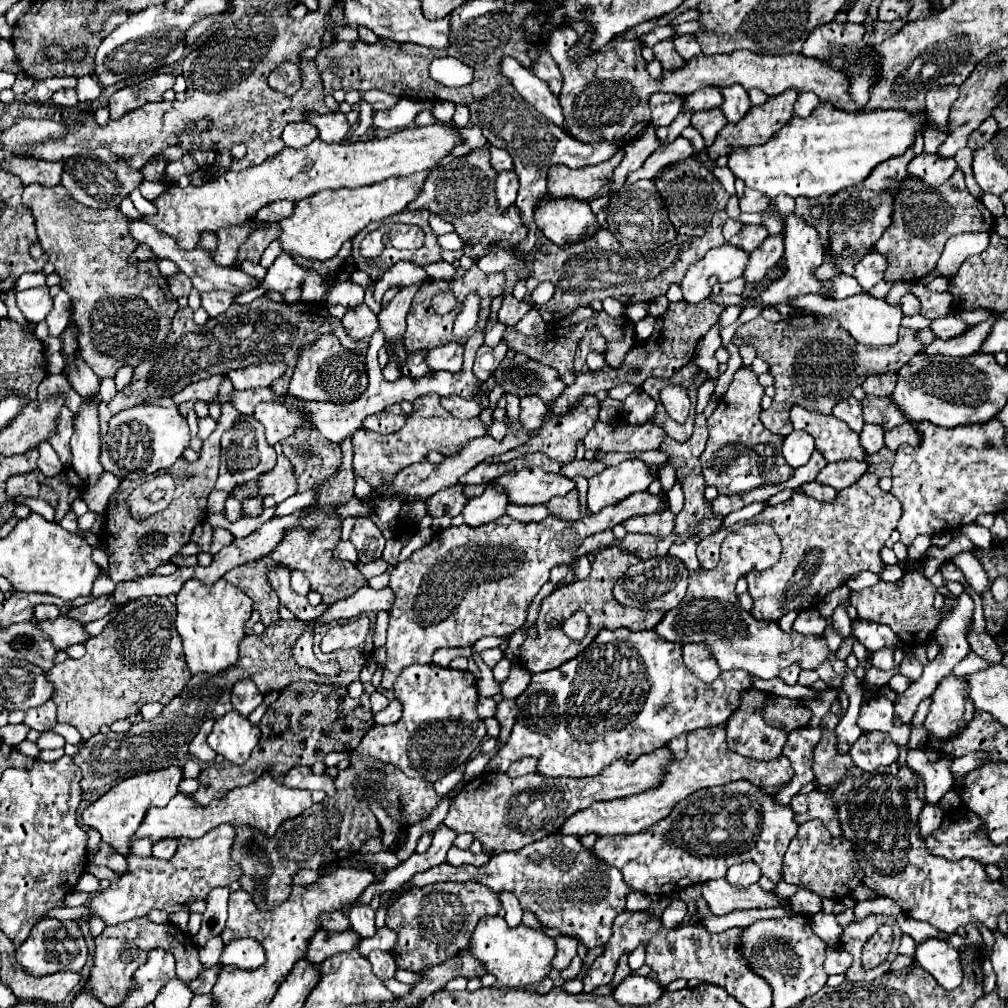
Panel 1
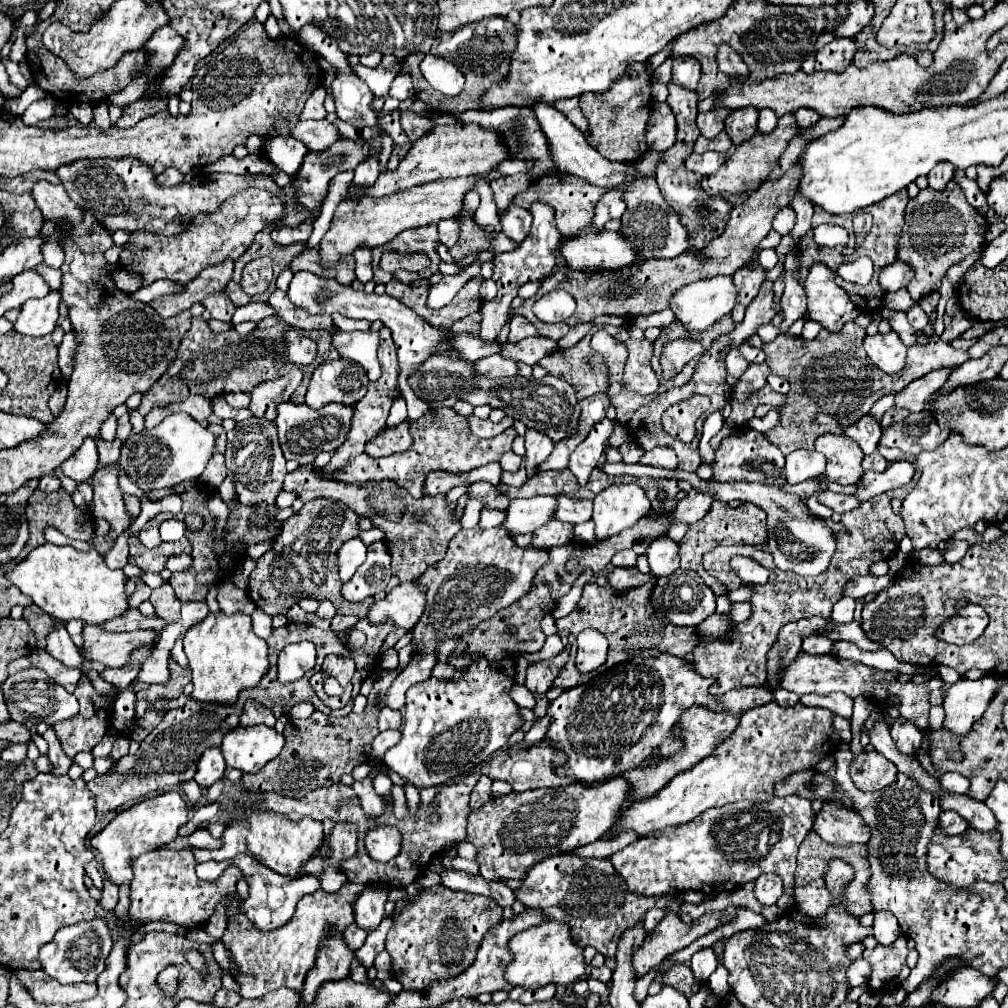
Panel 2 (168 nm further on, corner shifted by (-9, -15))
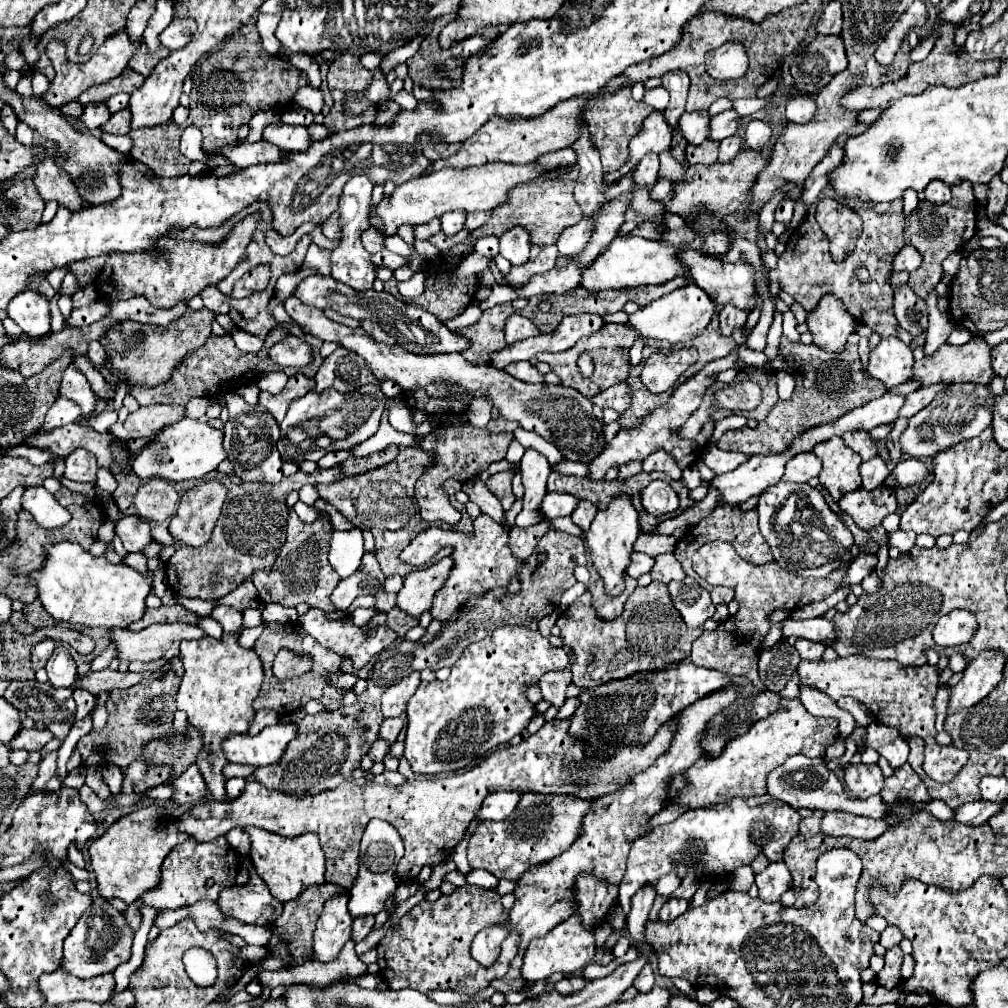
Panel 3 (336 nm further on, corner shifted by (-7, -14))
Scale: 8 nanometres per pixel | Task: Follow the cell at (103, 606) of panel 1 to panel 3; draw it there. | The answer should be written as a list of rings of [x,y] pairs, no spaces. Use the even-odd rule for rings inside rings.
[[[160,606],[160,608],[148,608],[142,622],[134,622],[132,630],[144,630],[150,624],[164,624],[164,622],[186,622],[186,624],[198,624],[200,616],[194,612],[188,612],[182,606]]]

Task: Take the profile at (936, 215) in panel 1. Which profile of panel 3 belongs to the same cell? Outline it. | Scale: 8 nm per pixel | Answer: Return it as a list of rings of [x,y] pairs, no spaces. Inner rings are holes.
[[[964,182],[964,186],[954,186],[952,188],[952,204],[944,204],[944,206],[932,206],[930,202],[920,202],[918,208],[906,218],[906,230],[904,230],[904,240],[906,244],[912,244],[920,250],[924,262],[916,272],[910,272],[910,280],[908,284],[912,286],[912,290],[916,294],[920,294],[920,298],[926,298],[926,294],[936,288],[936,284],[940,282],[940,274],[942,274],[942,262],[948,254],[960,250],[964,246],[964,242],[968,242],[974,232],[976,232],[976,210],[974,210],[974,192],[972,192],[972,184]]]

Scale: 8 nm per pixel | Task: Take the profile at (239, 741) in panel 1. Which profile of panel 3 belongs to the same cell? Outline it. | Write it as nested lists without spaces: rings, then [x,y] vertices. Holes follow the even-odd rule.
[[[294,722],[274,724],[264,728],[258,736],[250,734],[234,734],[222,742],[222,750],[228,762],[234,764],[252,764],[252,766],[270,766],[276,764],[288,742],[298,734],[298,726]]]

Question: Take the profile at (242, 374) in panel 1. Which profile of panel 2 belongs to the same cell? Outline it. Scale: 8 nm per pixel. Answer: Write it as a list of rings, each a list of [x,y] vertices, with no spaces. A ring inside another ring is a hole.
[[[292,369],[288,375],[272,379],[272,381],[262,381],[250,391],[250,411],[258,417],[264,417],[268,421],[274,421],[276,415],[276,405],[282,401],[288,401],[290,395],[296,391],[296,387],[302,381],[302,371]]]

